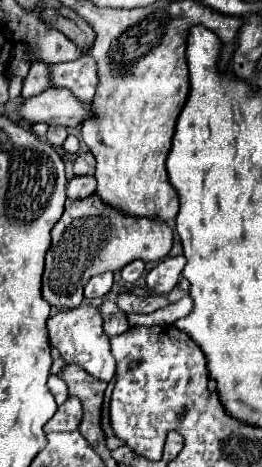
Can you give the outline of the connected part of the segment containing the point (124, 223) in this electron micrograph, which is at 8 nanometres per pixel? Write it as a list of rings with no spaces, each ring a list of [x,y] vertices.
[[[97,194],[83,200],[67,200],[65,212],[61,220],[53,226],[51,236],[53,242],[45,256],[41,294],[51,306],[61,306],[61,308],[77,308],[83,300],[85,284],[95,274],[107,270],[117,272],[133,260],[157,262],[169,254],[173,244],[171,230],[165,222],[125,216],[119,210],[113,210],[107,204],[103,204],[101,198],[97,198]]]

